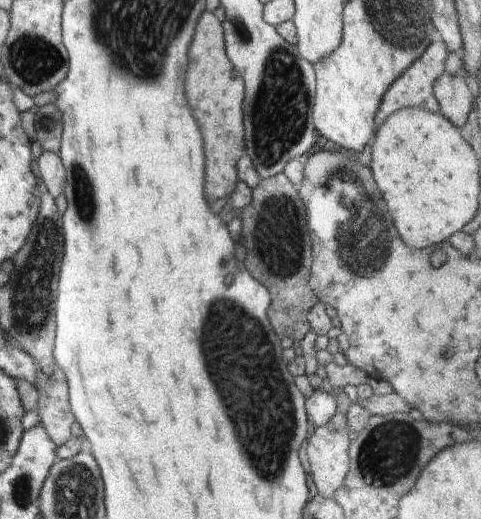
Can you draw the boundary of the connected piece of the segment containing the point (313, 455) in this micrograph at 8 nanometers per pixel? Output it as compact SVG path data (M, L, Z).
M355 367L355 373L349 371L345 373L345 369L327 369L328 380L332 387L336 390L336 412L331 417L331 421L323 427L316 427L313 435L309 437L307 442L307 459L309 459L309 469L311 469L311 477L313 483L317 487L320 496L324 498L333 498L335 491L343 485L345 476L349 473L349 444L352 442L353 434L347 423L347 412L352 401L343 391L343 387L348 384L360 385L370 383L371 377Z

